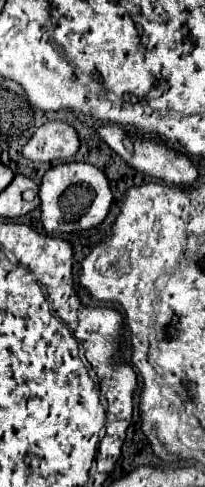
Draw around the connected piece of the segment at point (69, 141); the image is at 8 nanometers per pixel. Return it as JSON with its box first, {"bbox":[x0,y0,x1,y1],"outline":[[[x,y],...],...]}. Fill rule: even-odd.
{"bbox":[22,121,80,161],"outline":[[[50,121],[36,129],[24,145],[22,155],[30,161],[68,161],[80,147],[74,127],[62,121]]]}

